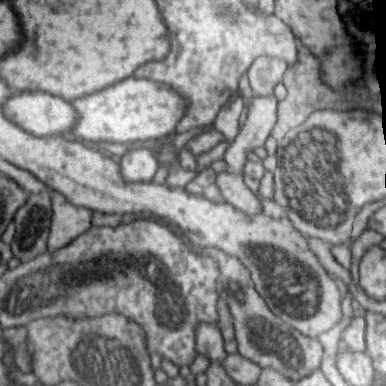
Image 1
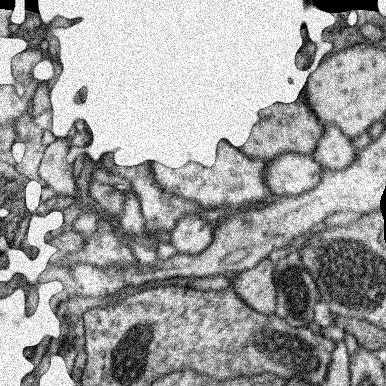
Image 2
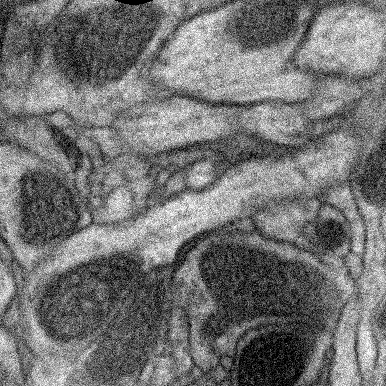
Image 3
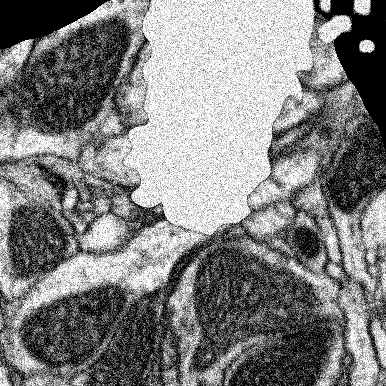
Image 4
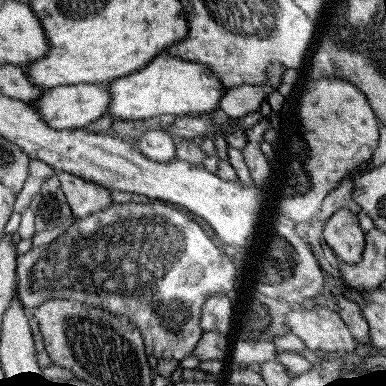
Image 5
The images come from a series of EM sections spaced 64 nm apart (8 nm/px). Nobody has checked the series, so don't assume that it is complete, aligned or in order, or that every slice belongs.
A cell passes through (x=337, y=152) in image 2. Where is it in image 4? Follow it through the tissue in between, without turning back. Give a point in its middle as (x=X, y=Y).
(x=290, y=105)

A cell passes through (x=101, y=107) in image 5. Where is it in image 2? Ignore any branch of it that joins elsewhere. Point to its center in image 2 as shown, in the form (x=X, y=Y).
(x=295, y=175)

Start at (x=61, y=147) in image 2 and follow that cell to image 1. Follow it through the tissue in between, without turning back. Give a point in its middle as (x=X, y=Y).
(x=260, y=120)

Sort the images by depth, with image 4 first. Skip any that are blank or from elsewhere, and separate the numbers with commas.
4, 3, 5, 1, 2

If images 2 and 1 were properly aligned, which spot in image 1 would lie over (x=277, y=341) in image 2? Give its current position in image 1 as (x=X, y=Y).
(x=38, y=286)

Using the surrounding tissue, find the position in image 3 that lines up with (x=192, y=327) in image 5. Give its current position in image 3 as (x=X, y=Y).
(x=194, y=342)

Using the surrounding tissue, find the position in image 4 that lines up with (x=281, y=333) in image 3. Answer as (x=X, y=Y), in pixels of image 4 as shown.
(x=275, y=351)

